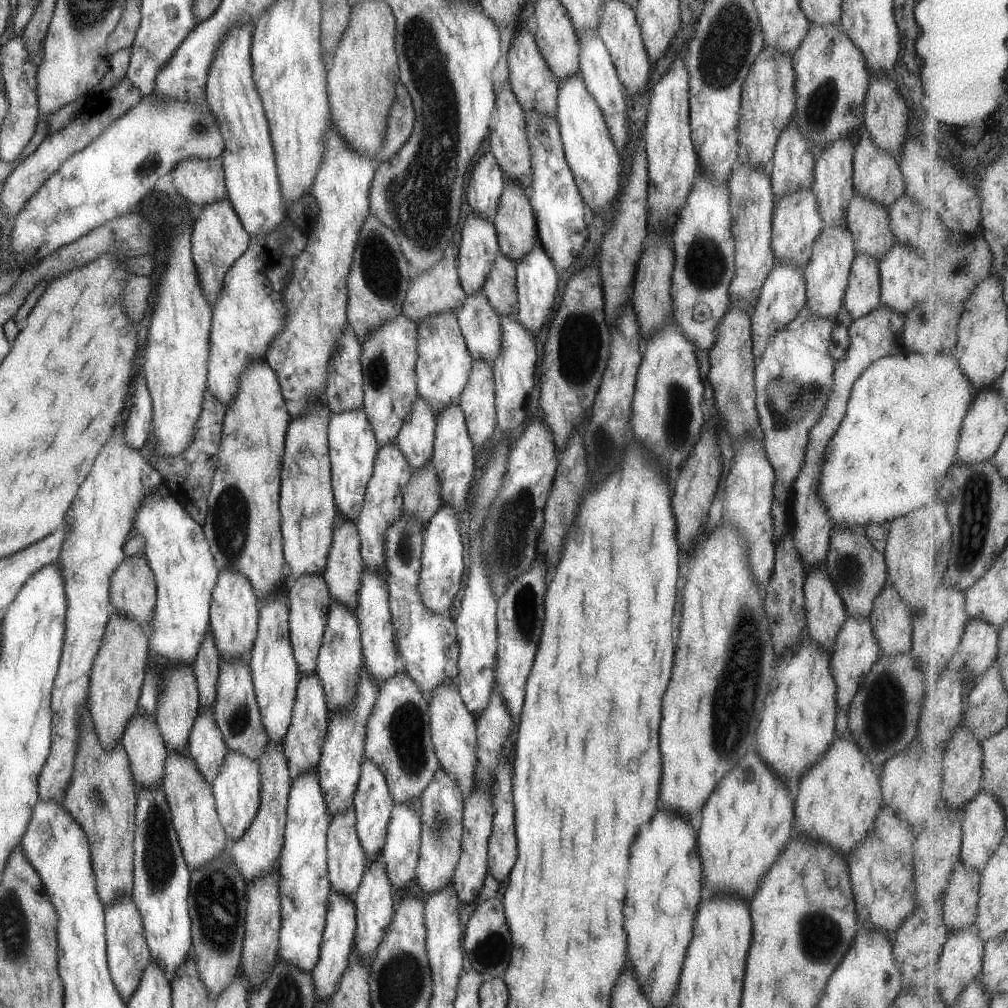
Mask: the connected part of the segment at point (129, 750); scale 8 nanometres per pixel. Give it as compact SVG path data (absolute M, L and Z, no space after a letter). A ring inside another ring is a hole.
M136 710L126 724L121 741L130 762L130 772L134 774L136 790L144 786L162 786L168 753L157 722Z

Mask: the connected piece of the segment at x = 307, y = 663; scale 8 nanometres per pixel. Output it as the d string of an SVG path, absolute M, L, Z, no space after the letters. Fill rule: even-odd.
M304 574L289 587L289 629L290 642L294 649L294 660L298 664L300 674L310 674L316 670L321 642L326 628L328 611L330 610L330 592L322 574Z

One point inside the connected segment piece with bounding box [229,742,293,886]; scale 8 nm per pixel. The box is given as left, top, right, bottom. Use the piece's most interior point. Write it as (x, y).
(257, 851)

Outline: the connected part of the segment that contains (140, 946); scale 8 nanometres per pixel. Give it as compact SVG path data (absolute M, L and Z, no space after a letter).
M126 896L112 902L105 910L106 944L108 968L112 982L125 1003L130 1002L144 970L150 964L151 954L146 942L146 933L142 926L142 916L136 908L134 897Z

